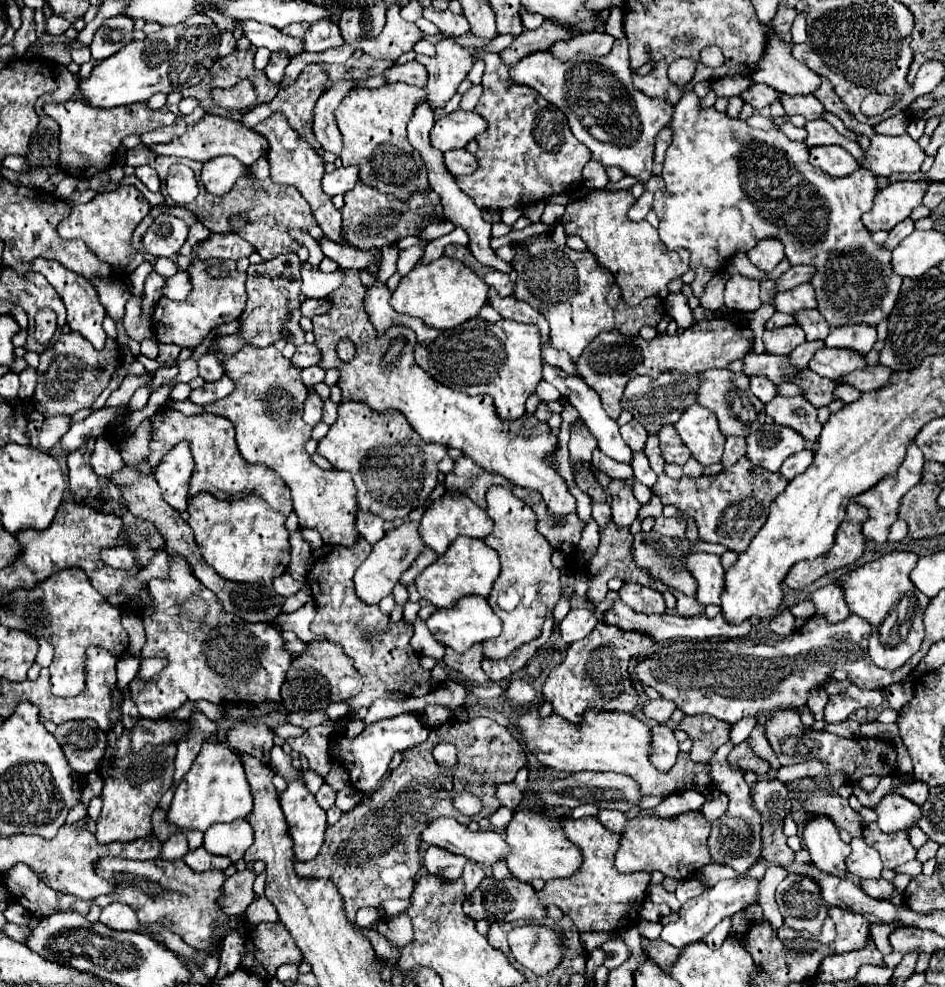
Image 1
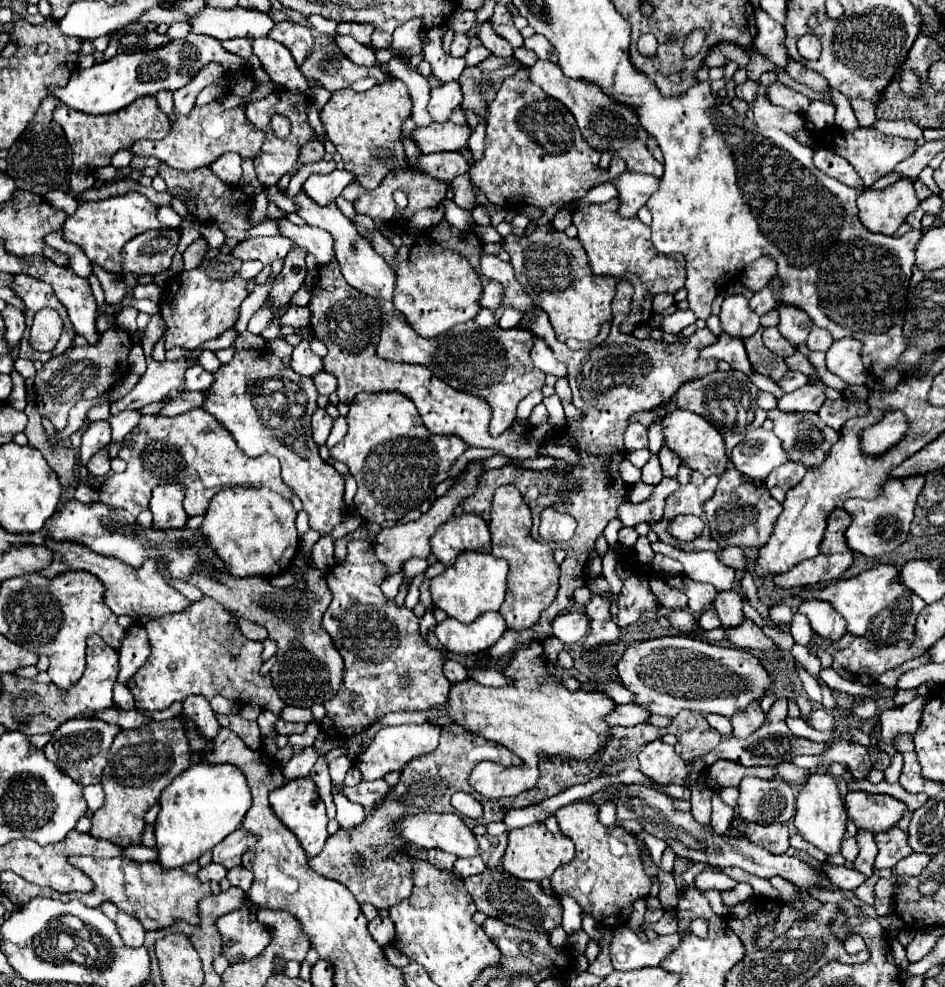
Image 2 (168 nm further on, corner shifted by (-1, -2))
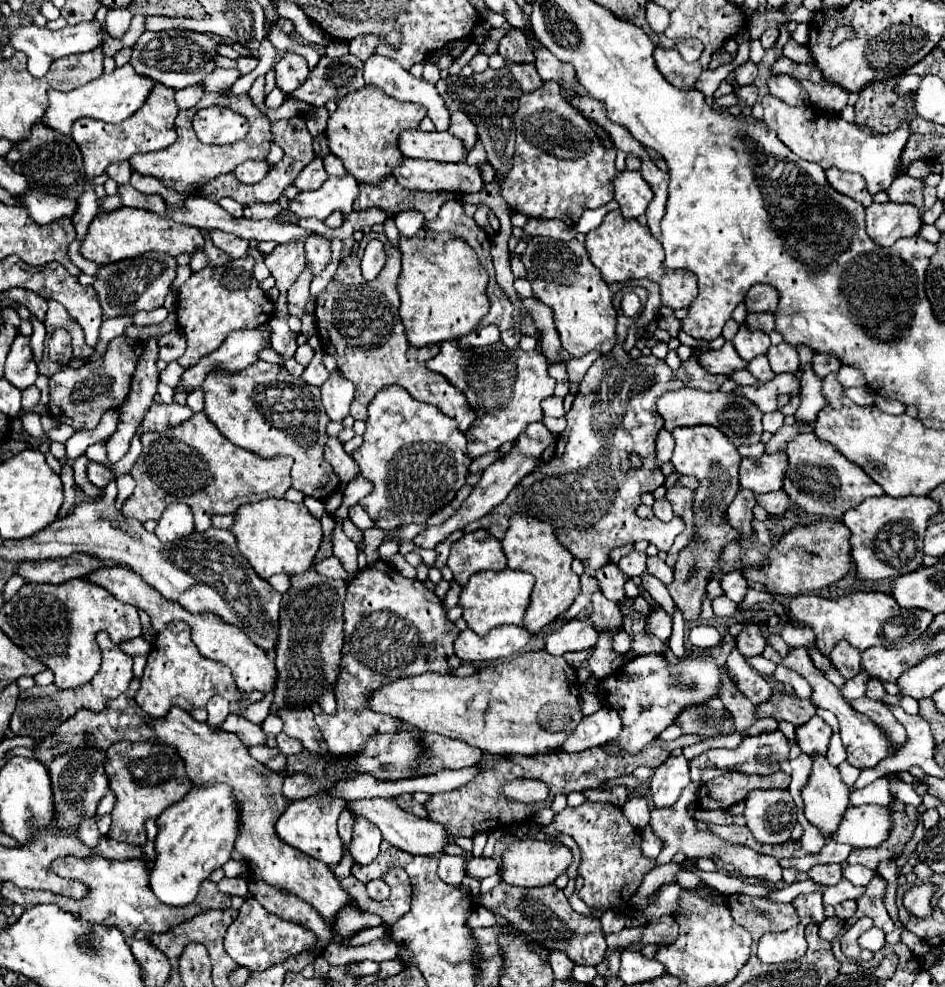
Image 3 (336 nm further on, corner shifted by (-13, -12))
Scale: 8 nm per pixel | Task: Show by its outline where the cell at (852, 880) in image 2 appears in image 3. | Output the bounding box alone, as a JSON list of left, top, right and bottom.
[807,863,841,885]

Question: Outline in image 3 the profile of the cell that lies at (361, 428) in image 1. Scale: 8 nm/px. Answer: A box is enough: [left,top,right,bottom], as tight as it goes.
[353,385,471,529]

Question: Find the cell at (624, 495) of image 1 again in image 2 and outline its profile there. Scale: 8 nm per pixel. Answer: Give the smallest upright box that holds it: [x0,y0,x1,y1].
[619,527,637,547]

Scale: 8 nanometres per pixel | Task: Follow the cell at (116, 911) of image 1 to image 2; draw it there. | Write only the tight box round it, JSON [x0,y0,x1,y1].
[115,911,145,947]

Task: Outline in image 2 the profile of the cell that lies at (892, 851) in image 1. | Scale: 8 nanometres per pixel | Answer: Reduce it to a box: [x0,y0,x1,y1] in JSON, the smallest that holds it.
[875,827,913,869]

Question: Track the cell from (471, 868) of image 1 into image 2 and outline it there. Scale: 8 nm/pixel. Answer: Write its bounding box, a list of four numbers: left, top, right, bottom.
[453,855,487,879]

